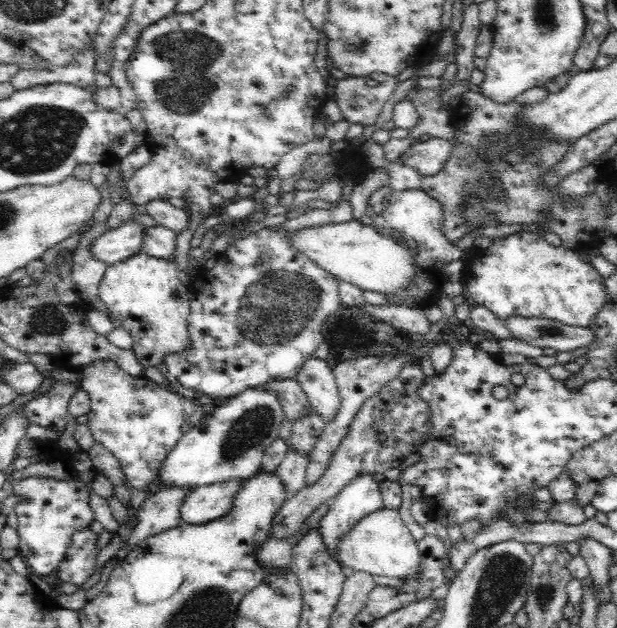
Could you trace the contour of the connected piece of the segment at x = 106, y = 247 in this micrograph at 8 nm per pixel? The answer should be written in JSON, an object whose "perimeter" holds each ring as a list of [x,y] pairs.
{"perimeter":[[[130,221],[106,230],[91,243],[89,250],[102,263],[114,265],[140,252],[142,237],[144,226]]]}

